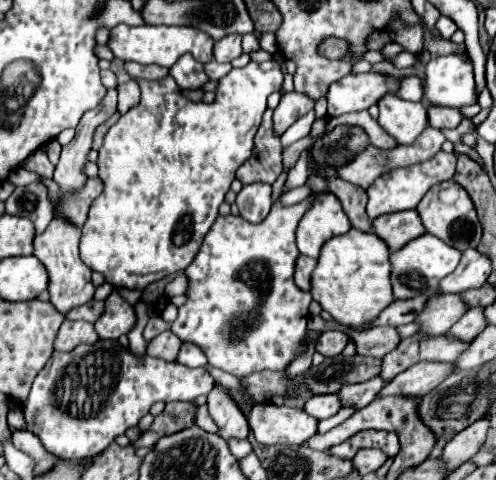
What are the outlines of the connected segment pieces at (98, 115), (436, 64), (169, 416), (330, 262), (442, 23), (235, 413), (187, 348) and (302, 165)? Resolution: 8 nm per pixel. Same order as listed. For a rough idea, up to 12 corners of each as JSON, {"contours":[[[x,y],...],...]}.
{"contours":[[[116,90],[82,116],[62,148],[54,180],[62,192],[84,186],[92,134],[116,112]],[[432,58],[424,104],[476,104],[472,58]],[[168,402],[152,426],[132,442],[152,446],[160,436],[194,424],[192,402]],[[374,232],[324,242],[312,298],[344,326],[392,304]],[[440,16],[436,30],[442,38],[448,38],[458,30],[452,20]],[[222,386],[208,394],[208,412],[224,440],[248,438],[248,422]],[[182,344],[176,362],[188,368],[208,364],[194,344]],[[300,156],[290,170],[282,194],[296,186],[304,186],[308,180],[306,158]]]}

